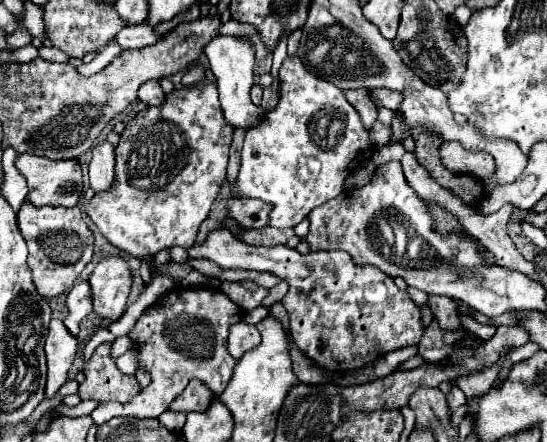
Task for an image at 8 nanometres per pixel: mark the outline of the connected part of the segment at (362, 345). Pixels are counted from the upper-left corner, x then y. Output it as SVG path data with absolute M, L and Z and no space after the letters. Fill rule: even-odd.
M226 229L212 231L204 245L194 245L188 249L192 257L210 259L218 263L222 269L252 269L252 271L268 271L288 283L288 292L282 299L288 317L290 317L290 335L296 347L310 357L318 367L326 371L350 371L364 367L378 357L408 347L420 341L422 337L422 321L420 309L408 297L406 291L400 291L394 285L394 279L382 275L376 267L358 267L346 251L316 251L308 255L300 255L296 249L286 245L276 247L252 247L234 239L234 235Z

